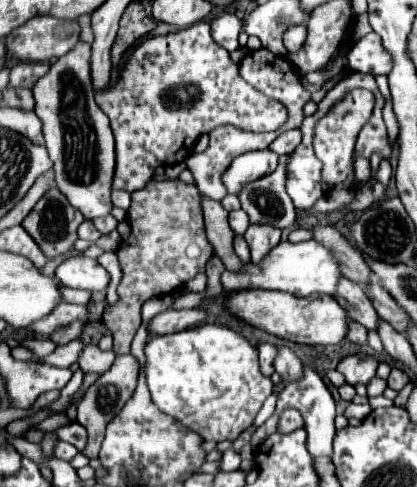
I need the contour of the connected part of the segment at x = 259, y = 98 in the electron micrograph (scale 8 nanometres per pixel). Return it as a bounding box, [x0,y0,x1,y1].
[95,21,287,193]

